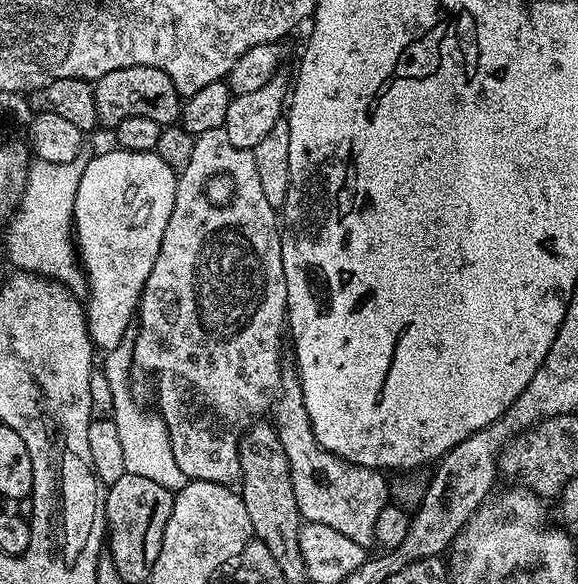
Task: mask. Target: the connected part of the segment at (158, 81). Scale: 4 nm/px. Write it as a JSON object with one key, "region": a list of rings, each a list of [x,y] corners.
{"region":[[[135,65],[115,69],[93,83],[97,122],[103,128],[112,129],[127,117],[151,117],[151,121],[162,125],[173,125],[180,120],[183,96],[177,92],[171,77],[163,69],[147,65]]]}

